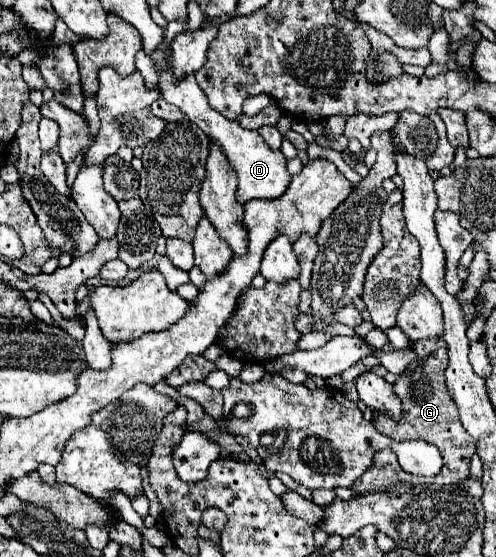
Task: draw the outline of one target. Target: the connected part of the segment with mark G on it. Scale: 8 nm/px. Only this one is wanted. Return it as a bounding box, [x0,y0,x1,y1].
[373,336,475,484]

